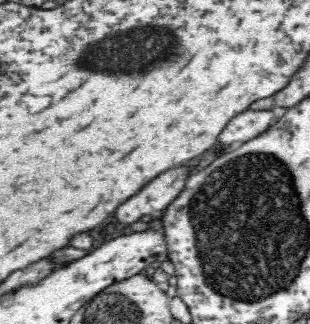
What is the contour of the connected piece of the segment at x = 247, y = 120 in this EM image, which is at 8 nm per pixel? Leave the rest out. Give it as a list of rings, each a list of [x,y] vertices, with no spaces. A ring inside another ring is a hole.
[[[246,110],[246,112],[238,114],[226,126],[226,130],[220,134],[219,140],[222,144],[231,146],[245,143],[268,130],[276,122],[277,120],[270,110]]]

